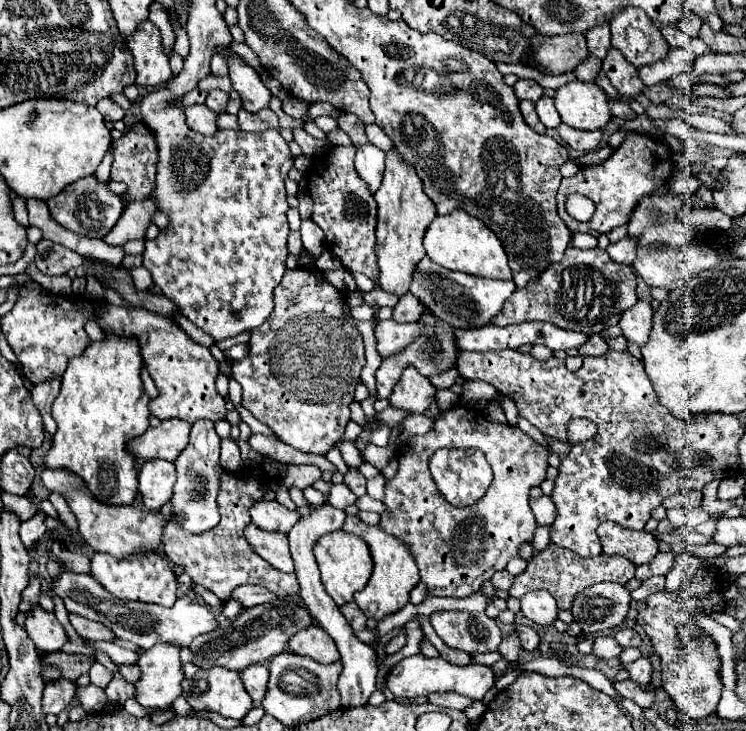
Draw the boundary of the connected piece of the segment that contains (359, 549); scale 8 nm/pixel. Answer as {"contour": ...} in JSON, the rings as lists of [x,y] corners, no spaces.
{"contour":[[[345,531],[327,533],[325,537],[317,539],[313,553],[315,553],[317,565],[319,565],[319,571],[321,571],[323,587],[339,607],[347,601],[353,601],[353,595],[357,591],[361,591],[371,577],[371,569],[373,569],[371,553],[369,553],[367,543],[361,541],[357,535],[349,535]]]}

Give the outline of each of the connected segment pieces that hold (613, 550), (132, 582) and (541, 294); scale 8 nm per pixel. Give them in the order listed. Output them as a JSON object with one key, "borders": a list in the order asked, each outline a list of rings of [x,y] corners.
{"borders":[[[[601,523],[597,535],[607,555],[623,555],[635,565],[649,563],[657,555],[657,539],[647,531],[631,531],[617,523]]],[[[95,553],[91,559],[91,575],[121,599],[157,603],[163,607],[171,607],[177,599],[177,575],[173,573],[169,559],[161,553],[137,553],[137,557],[123,559],[109,557],[107,553]]],[[[569,245],[563,261],[549,265],[531,283],[513,291],[501,313],[493,317],[491,325],[505,327],[525,321],[549,321],[561,329],[601,333],[605,327],[617,325],[621,313],[637,301],[635,287],[637,283],[633,269],[613,263],[603,249],[597,247],[581,251]]]]}

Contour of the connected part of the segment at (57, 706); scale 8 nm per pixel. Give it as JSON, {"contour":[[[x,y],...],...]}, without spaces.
{"contour":[[[61,679],[53,685],[47,685],[43,691],[43,713],[61,713],[71,703],[75,689],[75,681],[69,679]]]}

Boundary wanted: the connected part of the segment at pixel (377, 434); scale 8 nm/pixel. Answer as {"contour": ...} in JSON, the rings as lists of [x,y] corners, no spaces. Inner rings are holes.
{"contour":[[[381,425],[381,427],[377,427],[377,429],[373,431],[371,443],[379,445],[379,447],[385,447],[385,445],[389,445],[389,437],[391,437],[391,429],[385,427],[385,425]]]}

